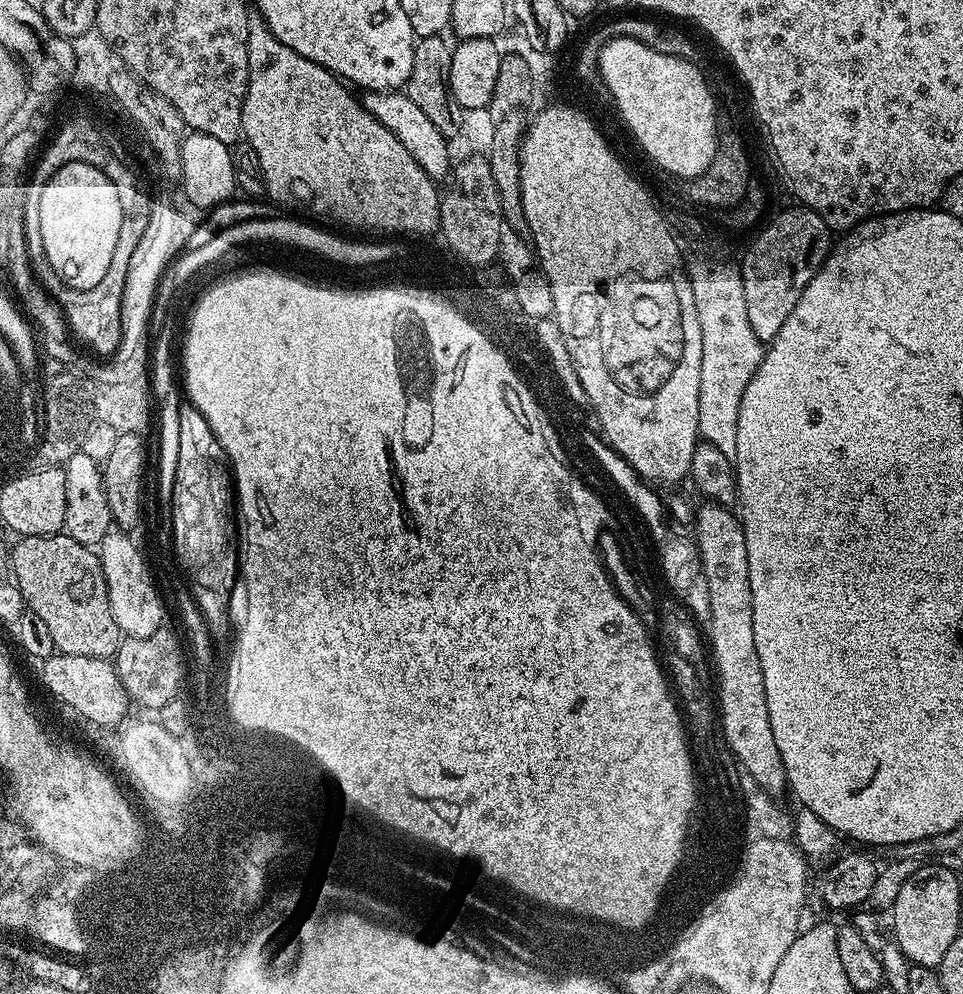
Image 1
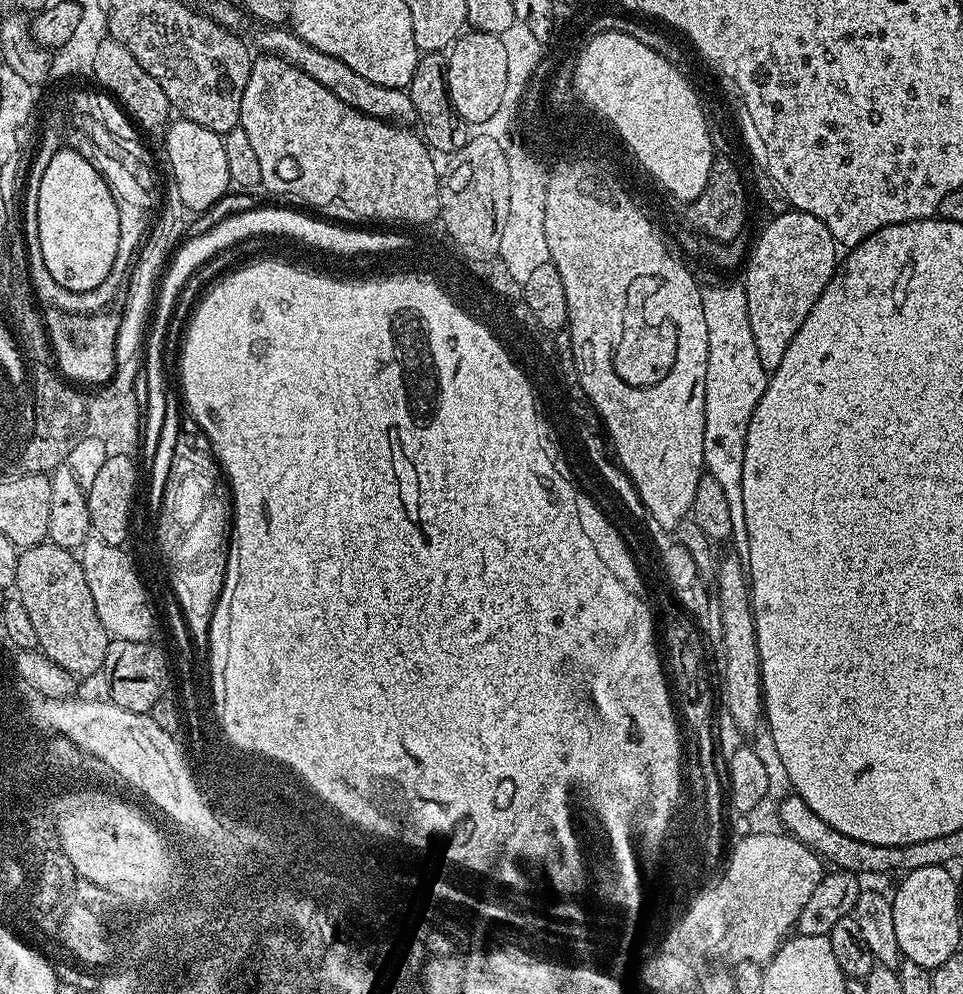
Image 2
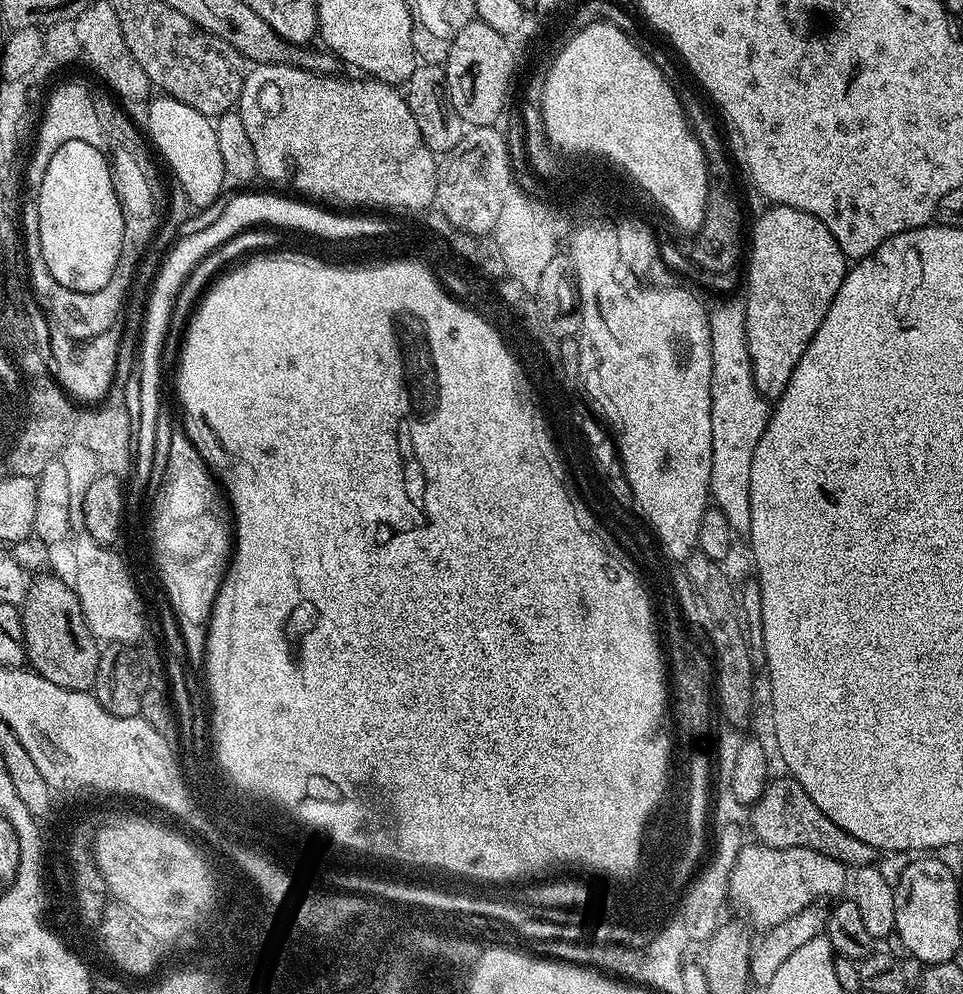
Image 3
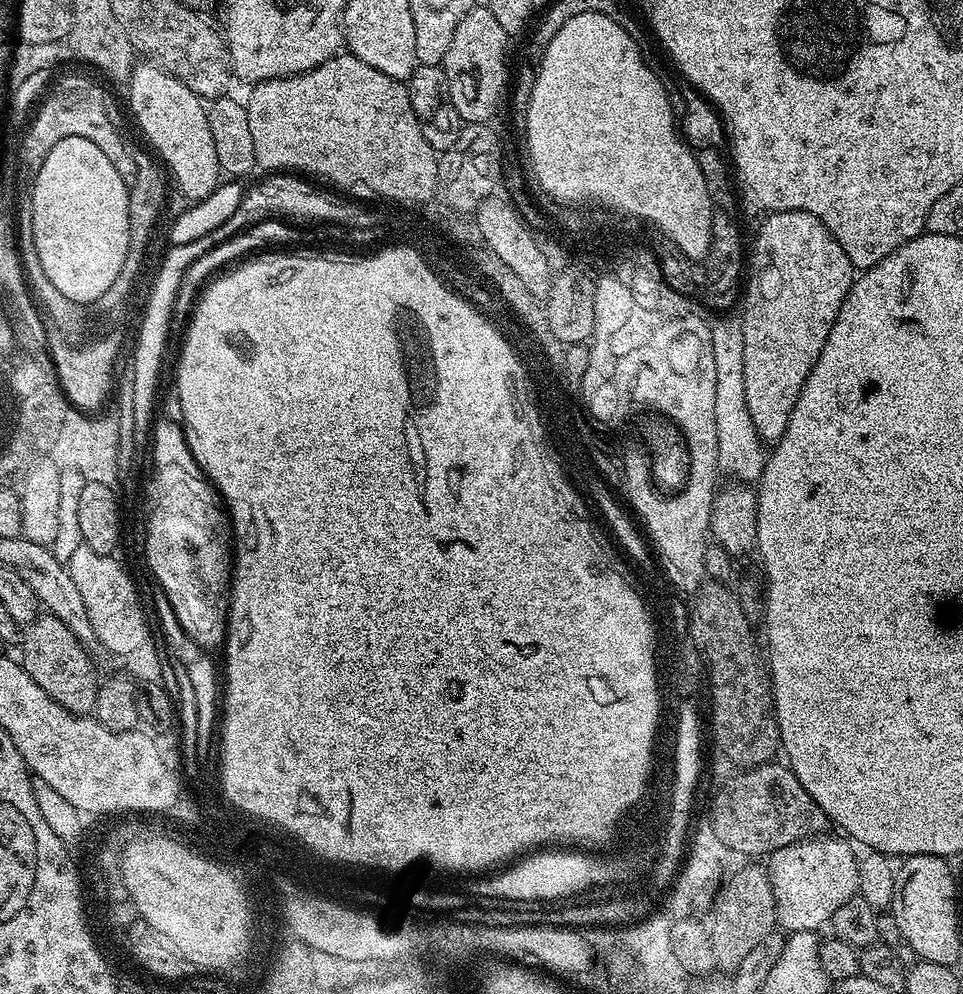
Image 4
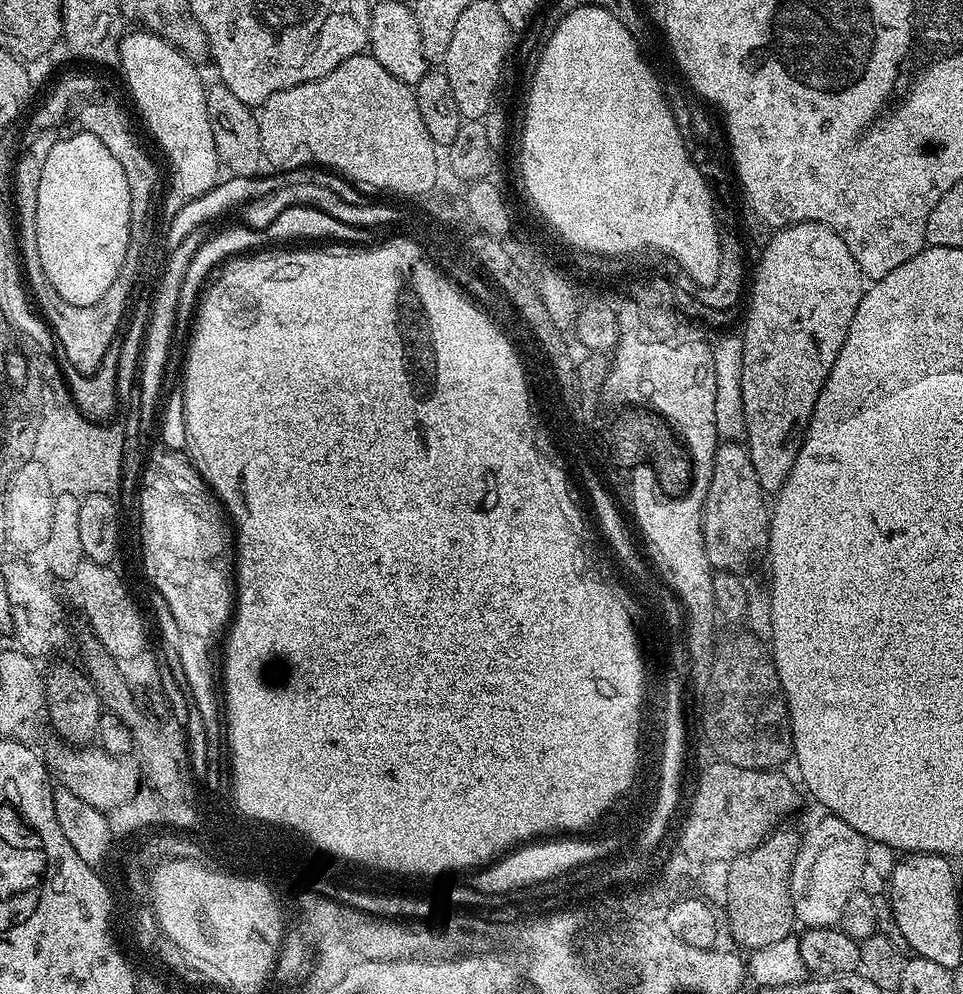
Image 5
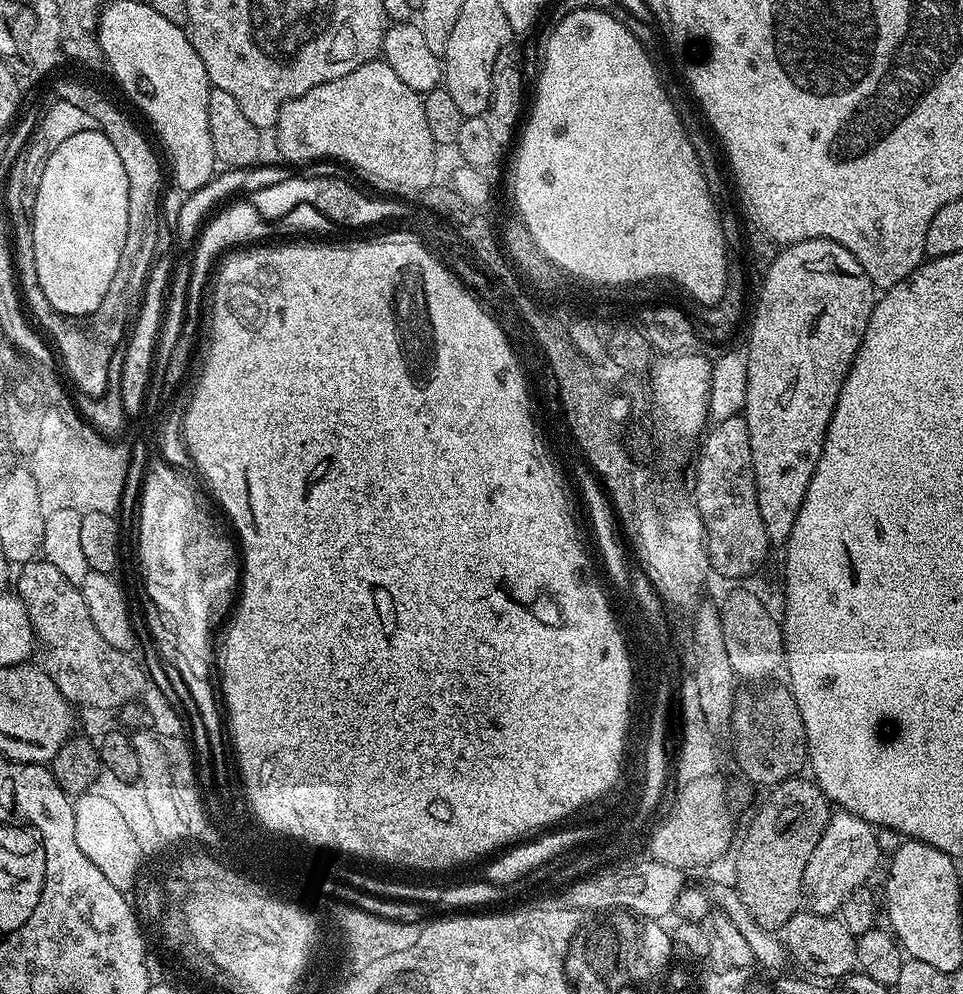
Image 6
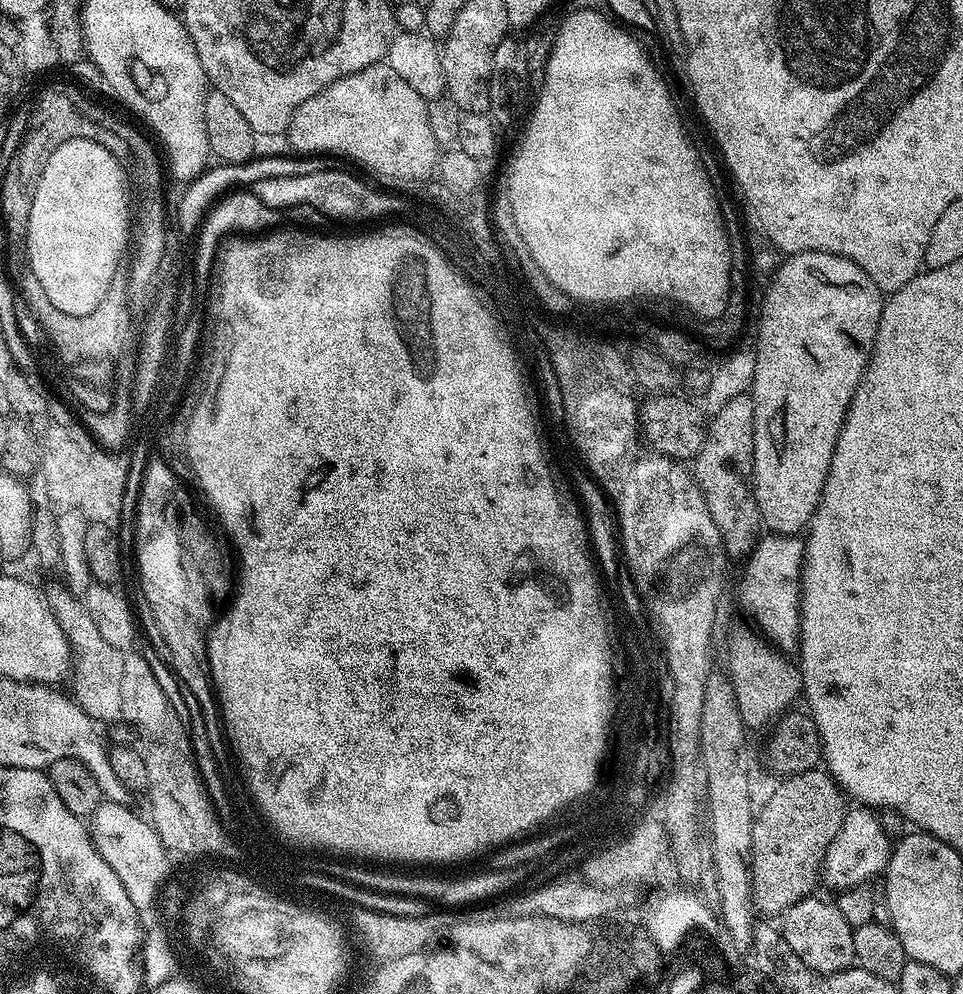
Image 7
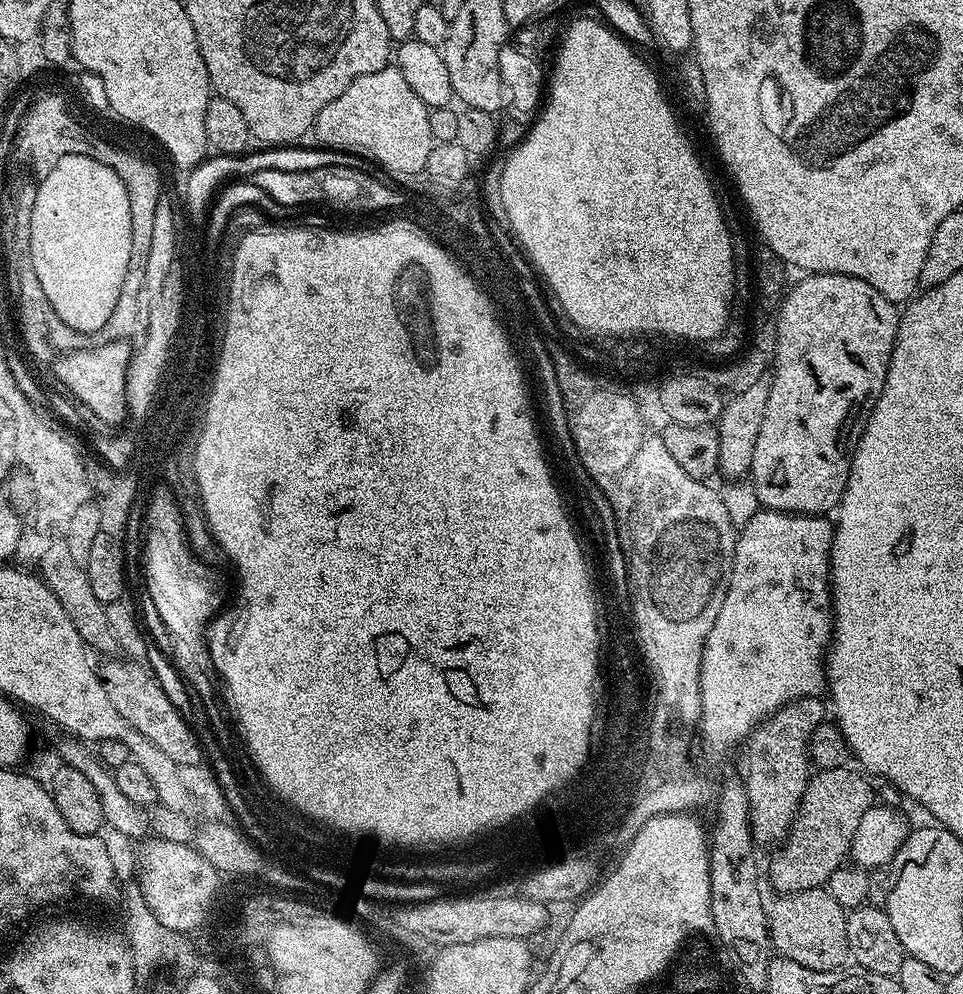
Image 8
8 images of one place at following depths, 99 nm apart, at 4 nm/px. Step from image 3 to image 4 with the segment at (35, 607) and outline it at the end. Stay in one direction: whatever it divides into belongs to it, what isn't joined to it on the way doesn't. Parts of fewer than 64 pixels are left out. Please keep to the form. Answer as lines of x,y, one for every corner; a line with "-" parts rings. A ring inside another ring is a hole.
49,614
37,615
23,629
23,644
24,660
22,659
22,667
26,670
26,674
30,674
30,678
34,678
34,682
38,682
38,686
42,686
42,690
46,690
46,694
50,698
54,698
54,702
61,704
67,712
77,714
88,714
95,709
98,677
96,678
96,668
92,665
91,658
88,657
91,656
89,649
84,648
82,642
78,642
78,638
74,638
74,634
70,634
70,630
61,620

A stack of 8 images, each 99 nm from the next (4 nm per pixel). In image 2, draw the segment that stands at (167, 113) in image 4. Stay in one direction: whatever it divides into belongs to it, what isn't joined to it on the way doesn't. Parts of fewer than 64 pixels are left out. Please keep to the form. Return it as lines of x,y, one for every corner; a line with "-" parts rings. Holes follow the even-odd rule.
176,118
169,123
162,136
164,148
168,151
168,164
172,167
171,179
178,186
182,194
182,201
194,213
201,214
230,192
232,179
230,170
226,170
226,150
224,149
223,135
214,130
206,130
206,126
198,126
194,122
183,118

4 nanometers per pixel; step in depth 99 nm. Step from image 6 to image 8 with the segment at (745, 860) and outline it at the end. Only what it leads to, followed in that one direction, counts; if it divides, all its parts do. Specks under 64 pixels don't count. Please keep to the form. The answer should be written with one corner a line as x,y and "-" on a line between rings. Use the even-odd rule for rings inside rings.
852,766
821,768
809,779
792,829
775,849
776,857
766,864
767,883
769,880
777,888
777,893
824,888
830,874
845,863
852,850
858,822
862,822
862,814
874,807
874,788
872,792
867,779
869,777
863,771

